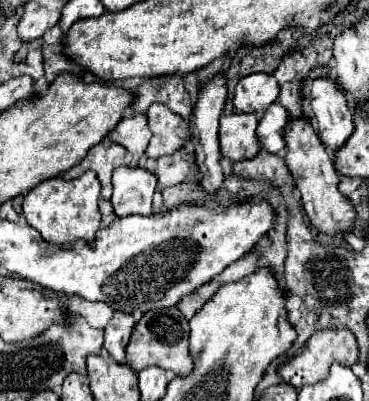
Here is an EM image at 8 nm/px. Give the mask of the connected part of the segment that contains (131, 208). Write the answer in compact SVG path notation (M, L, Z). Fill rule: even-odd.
M119 167L113 173L113 209L117 217L151 215L157 177L143 167Z

